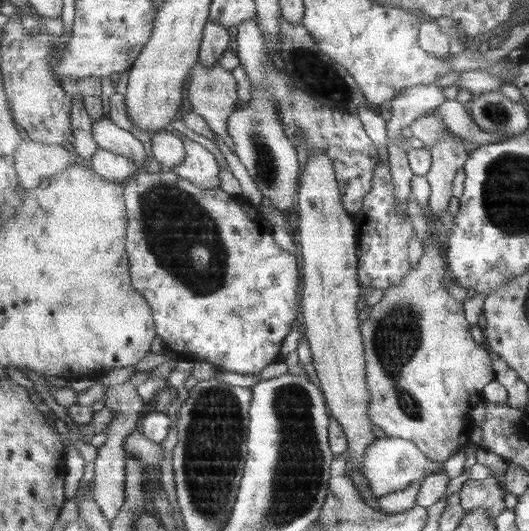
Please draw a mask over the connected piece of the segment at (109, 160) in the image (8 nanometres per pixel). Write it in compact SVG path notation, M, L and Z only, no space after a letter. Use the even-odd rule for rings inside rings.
M99 148L90 161L91 167L99 175L122 185L132 177L133 173L139 171L139 167L132 159L106 149Z

